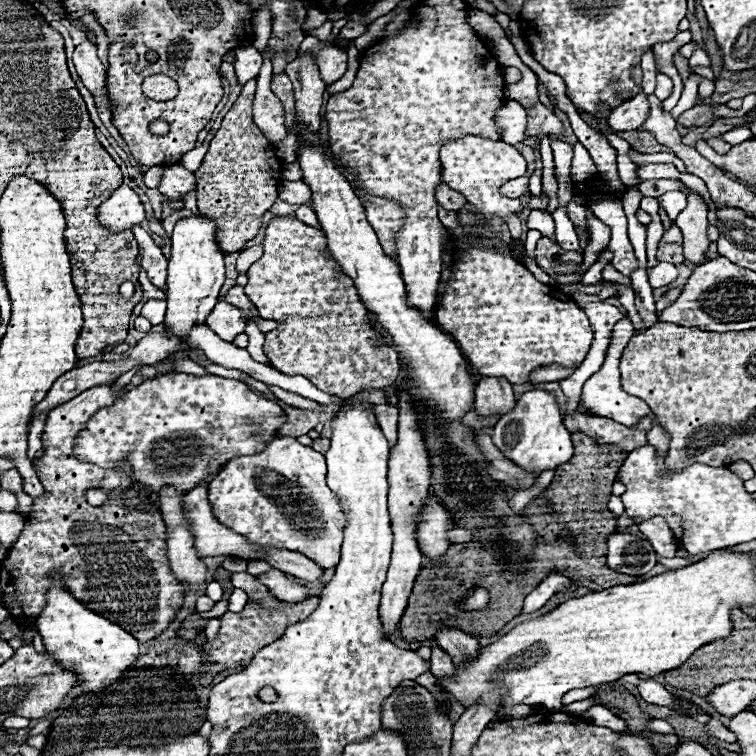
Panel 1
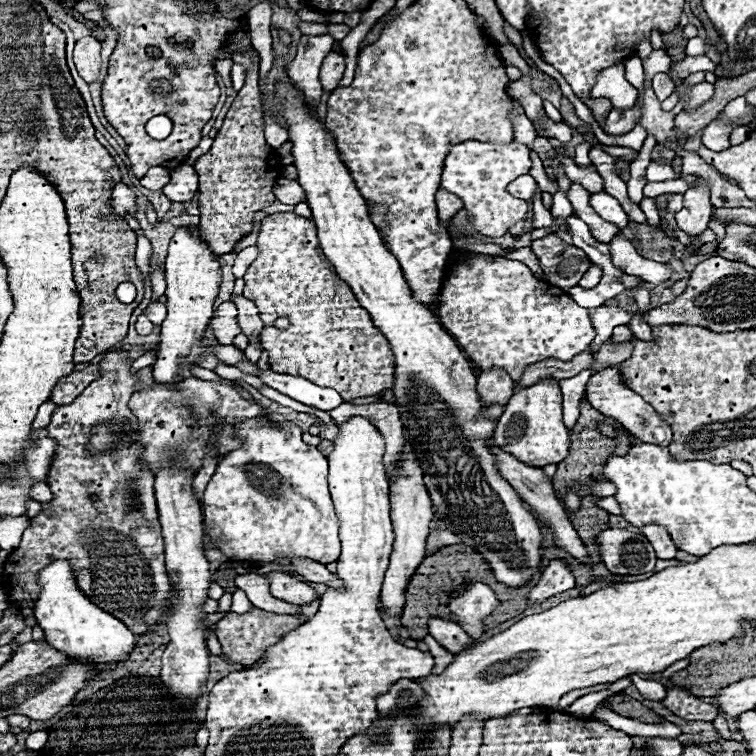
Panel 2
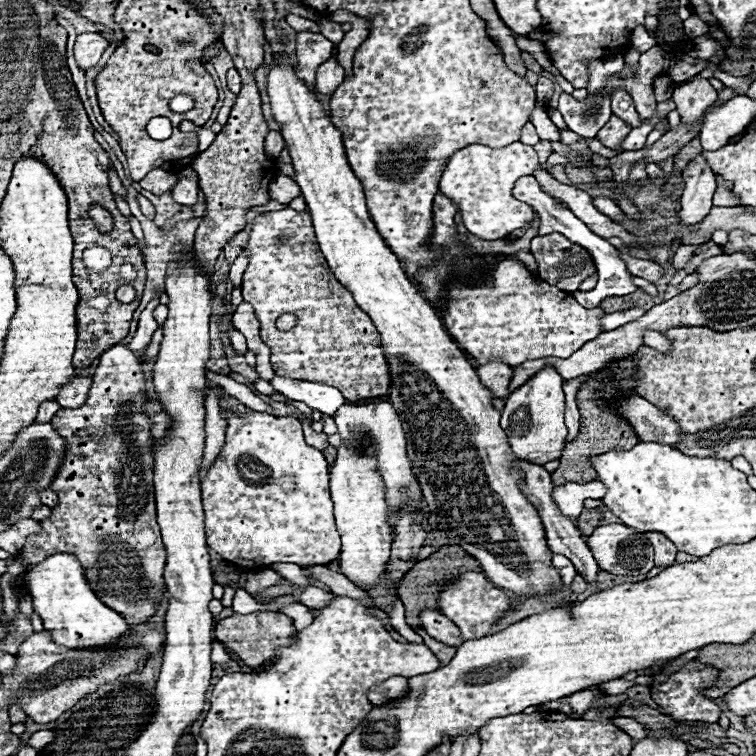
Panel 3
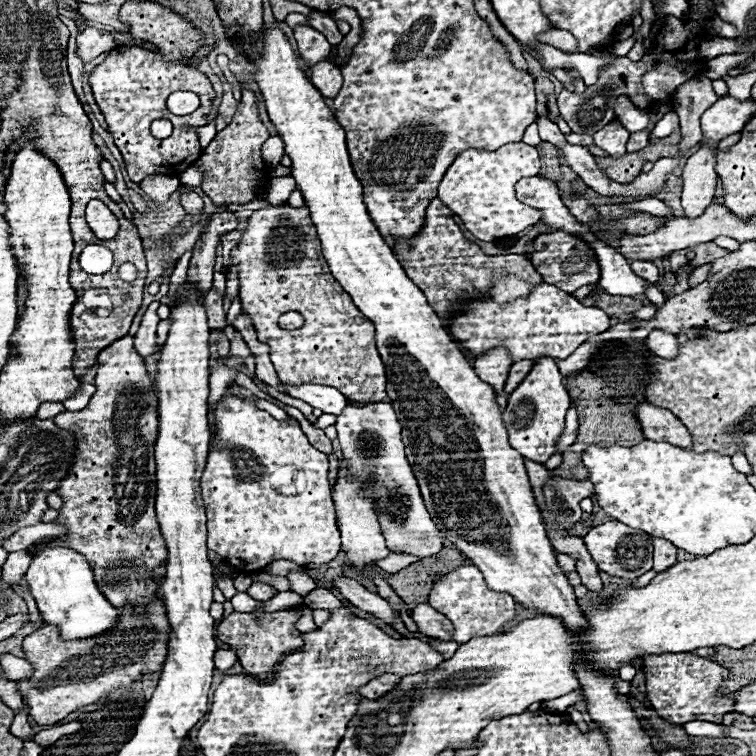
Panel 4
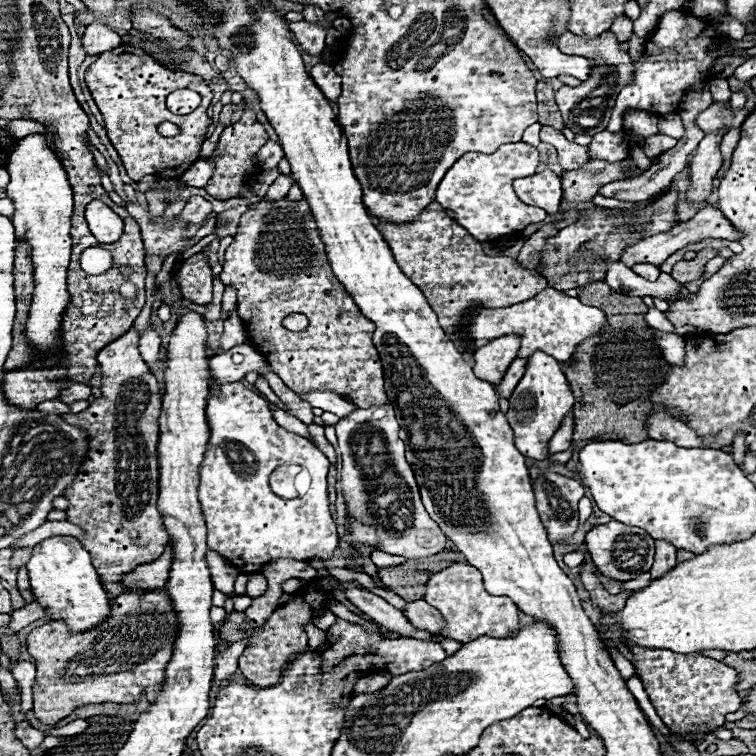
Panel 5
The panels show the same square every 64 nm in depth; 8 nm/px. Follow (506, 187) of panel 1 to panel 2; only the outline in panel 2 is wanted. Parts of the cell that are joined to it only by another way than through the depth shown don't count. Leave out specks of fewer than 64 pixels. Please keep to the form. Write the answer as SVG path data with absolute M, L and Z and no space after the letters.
M524 174L524 176L516 178L516 180L512 180L512 184L508 184L508 192L512 196L522 198L522 200L528 200L528 202L534 200L532 198L534 190L536 190L536 182L534 182L534 178L530 174Z

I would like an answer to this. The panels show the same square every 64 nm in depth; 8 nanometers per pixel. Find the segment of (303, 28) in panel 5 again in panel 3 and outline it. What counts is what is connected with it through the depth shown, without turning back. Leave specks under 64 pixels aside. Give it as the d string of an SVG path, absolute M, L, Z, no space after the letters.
M298 32L296 36L296 76L300 76L312 92L316 92L316 68L332 56L332 48L334 44L322 34Z

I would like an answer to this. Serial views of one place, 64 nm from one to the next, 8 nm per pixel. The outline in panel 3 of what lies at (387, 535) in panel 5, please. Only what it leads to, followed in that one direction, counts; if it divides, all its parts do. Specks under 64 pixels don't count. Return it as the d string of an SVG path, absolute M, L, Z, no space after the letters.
M376 402L376 404L344 404L344 408L338 408L334 412L334 420L340 432L340 438L346 440L350 438L350 432L354 432L354 428L358 424L366 426L370 436L378 442L378 470L382 474L382 480L386 484L386 502L390 508L390 516L388 516L388 524L394 530L396 524L396 514L398 508L408 502L408 500L420 500L422 492L418 488L418 482L414 480L412 468L410 468L410 460L406 456L406 440L404 440L404 432L402 432L402 424L398 418L396 408L390 402Z

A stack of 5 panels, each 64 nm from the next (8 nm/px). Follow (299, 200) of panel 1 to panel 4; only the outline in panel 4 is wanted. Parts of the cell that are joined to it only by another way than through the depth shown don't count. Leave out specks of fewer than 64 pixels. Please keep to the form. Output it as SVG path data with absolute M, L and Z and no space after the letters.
M276 176L268 182L266 192L264 192L264 200L270 204L286 204L290 194L296 190L296 182L292 180L292 176Z

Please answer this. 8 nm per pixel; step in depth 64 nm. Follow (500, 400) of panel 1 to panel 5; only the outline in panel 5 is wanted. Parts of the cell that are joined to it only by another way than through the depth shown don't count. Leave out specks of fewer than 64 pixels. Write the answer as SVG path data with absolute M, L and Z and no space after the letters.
M500 336L490 344L478 348L474 352L474 372L482 380L490 384L500 384L500 376L508 370L508 364L516 358L516 350L520 346L518 336Z

